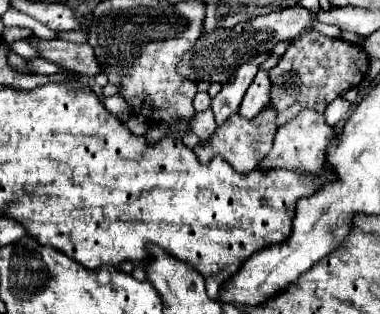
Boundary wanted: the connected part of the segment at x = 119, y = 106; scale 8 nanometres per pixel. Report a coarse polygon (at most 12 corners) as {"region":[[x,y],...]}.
{"region":[[119,95],[105,97],[103,105],[115,117],[129,117],[129,105]]}

